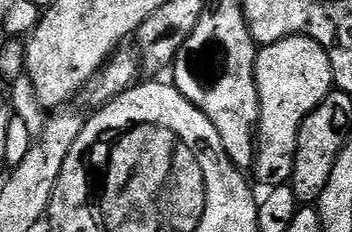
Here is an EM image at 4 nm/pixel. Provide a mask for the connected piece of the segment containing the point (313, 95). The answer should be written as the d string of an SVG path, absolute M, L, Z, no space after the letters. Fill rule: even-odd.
M291 35L261 46L256 52L256 88L260 94L260 126L254 176L264 189L282 187L295 169L303 123L334 90L330 57L322 45L306 35Z

